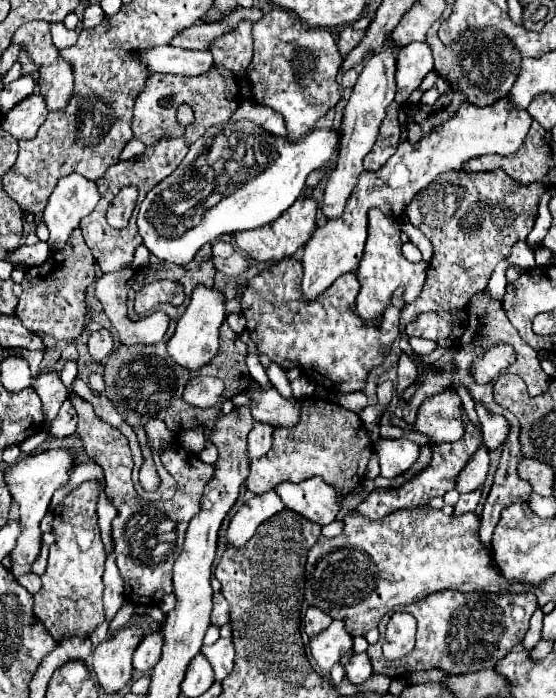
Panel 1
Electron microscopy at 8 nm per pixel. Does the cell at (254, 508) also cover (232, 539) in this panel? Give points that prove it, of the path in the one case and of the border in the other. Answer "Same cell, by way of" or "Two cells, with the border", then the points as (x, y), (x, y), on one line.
Same cell, by way of (243, 522)

